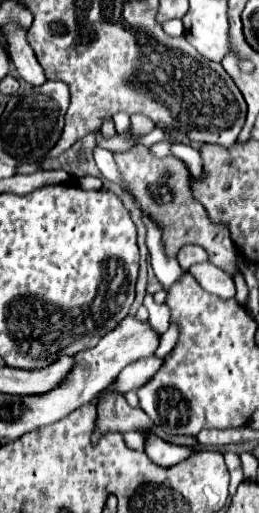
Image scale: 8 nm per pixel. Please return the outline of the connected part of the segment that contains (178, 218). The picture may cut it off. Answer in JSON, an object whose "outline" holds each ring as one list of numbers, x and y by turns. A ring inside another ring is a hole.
{"outline":[[139,145,119,153,119,173,127,191,135,195,143,207,143,213,161,229,167,257,175,257,183,245,195,243,207,251,209,263,217,265,231,277,241,273,235,247,231,245,231,237,227,237,227,229,223,229,223,225,211,225,211,221,207,221,205,209,191,197,189,171,177,157,167,155,165,159,157,159,147,151,147,147]]}

